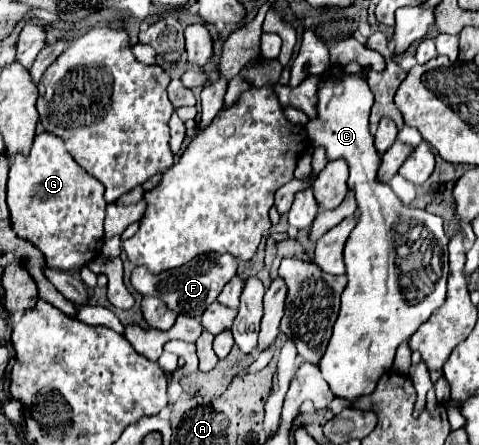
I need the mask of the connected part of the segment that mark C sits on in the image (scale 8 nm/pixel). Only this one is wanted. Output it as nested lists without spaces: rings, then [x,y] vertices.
[[[367,65],[357,73],[321,73],[317,117],[305,125],[311,145],[323,147],[327,161],[347,161],[347,185],[357,199],[357,225],[343,251],[347,287],[341,293],[341,309],[331,341],[319,363],[331,391],[345,399],[373,393],[379,377],[391,369],[395,349],[443,305],[447,289],[445,253],[449,237],[443,231],[443,219],[423,209],[405,207],[391,187],[377,179],[381,157],[373,147],[369,128],[373,105],[373,93],[365,81],[369,71],[371,67]]]

